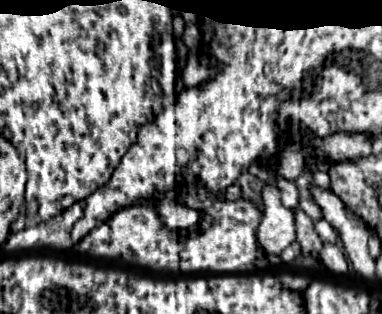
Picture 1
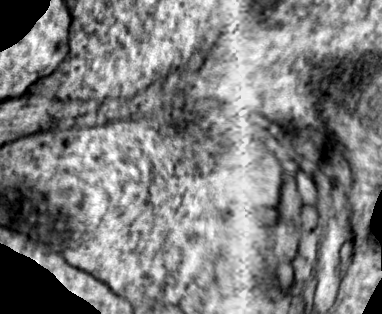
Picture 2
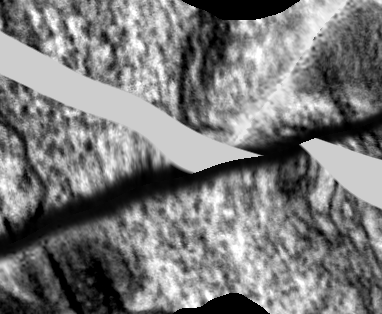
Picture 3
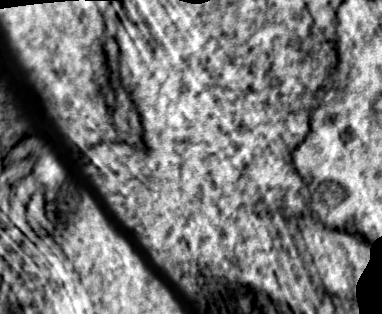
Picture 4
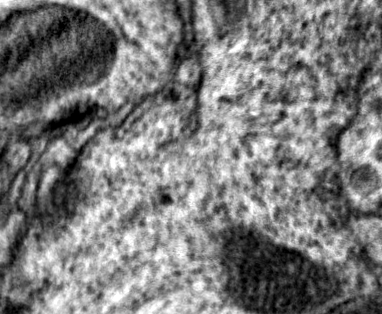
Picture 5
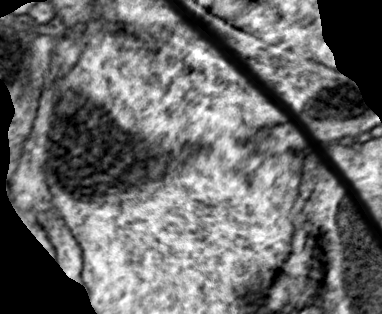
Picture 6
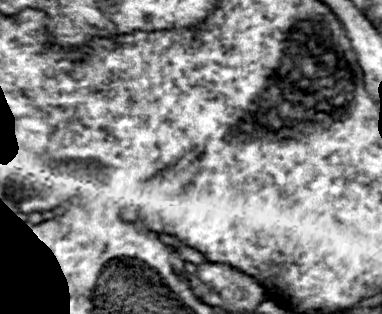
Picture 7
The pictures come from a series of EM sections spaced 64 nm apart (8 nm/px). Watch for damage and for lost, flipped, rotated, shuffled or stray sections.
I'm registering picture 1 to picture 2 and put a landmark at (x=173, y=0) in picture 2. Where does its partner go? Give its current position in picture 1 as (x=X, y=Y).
(x=100, y=73)

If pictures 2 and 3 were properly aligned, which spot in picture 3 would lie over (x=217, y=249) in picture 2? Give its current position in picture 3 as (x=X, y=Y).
(x=251, y=223)

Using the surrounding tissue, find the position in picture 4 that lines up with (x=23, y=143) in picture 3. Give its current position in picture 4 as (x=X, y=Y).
(x=310, y=117)

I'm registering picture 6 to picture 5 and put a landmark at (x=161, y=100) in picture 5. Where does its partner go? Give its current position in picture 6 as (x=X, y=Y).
(x=294, y=163)

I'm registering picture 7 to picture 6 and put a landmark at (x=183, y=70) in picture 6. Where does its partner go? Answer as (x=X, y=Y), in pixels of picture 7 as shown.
(x=200, y=63)

